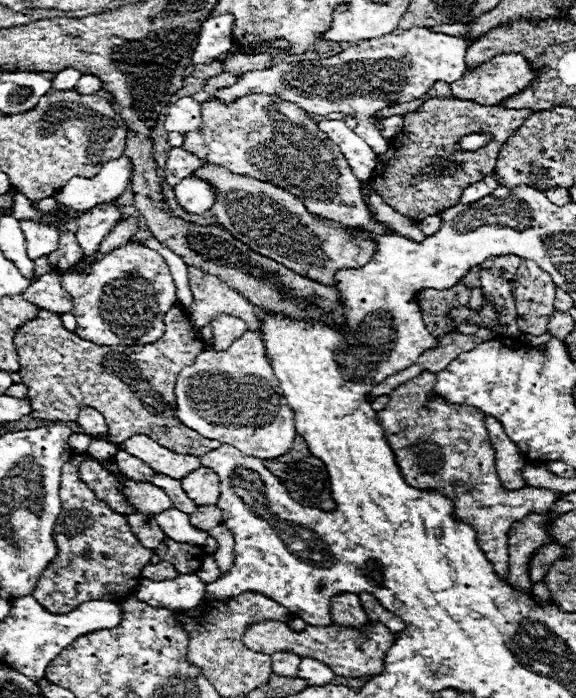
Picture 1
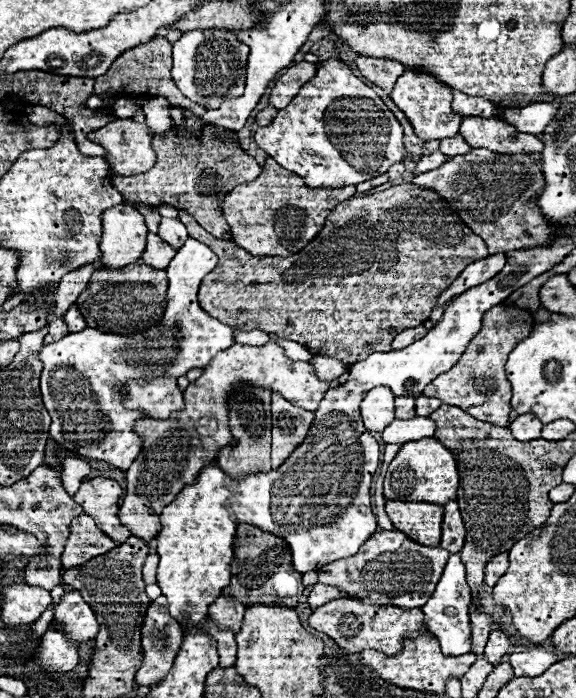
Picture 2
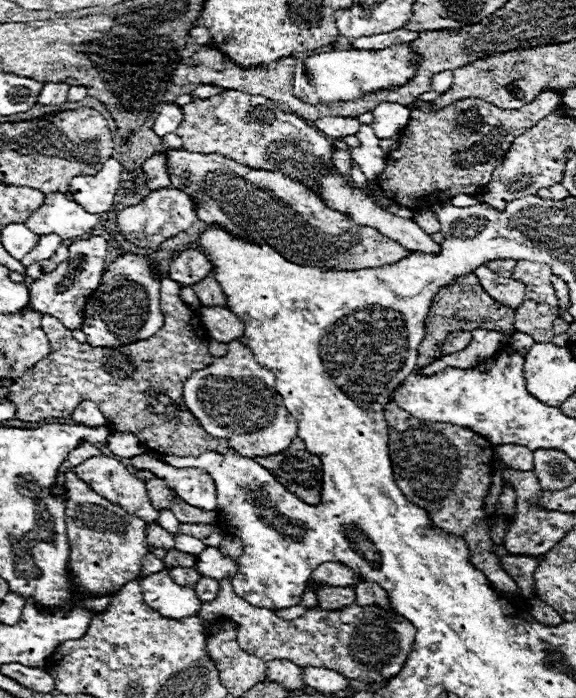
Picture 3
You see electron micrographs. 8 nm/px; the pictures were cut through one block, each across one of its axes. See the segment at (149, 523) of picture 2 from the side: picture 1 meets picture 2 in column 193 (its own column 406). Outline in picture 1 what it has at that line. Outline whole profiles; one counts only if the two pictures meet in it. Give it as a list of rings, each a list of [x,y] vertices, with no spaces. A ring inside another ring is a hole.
[[[422,372],[390,392],[390,402],[378,412],[378,424],[384,428],[388,446],[394,452],[396,464],[418,490],[436,490],[452,498],[456,518],[468,522],[476,530],[476,540],[484,556],[492,562],[496,576],[508,580],[508,530],[528,514],[548,516],[548,510],[560,500],[560,492],[548,488],[526,486],[524,492],[504,490],[496,474],[496,452],[484,428],[484,416],[472,406],[448,404],[442,398],[428,400],[436,374]]]

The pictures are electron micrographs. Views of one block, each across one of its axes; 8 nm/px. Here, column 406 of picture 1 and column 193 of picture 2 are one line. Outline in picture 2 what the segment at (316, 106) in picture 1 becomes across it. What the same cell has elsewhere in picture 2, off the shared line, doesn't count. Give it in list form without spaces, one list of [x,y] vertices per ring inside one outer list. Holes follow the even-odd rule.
[[[208,28],[208,30],[190,30],[184,32],[178,42],[174,42],[174,66],[172,78],[180,92],[214,110],[224,100],[236,98],[244,92],[244,74],[246,74],[246,60],[250,48],[236,38],[236,30],[228,28]]]

